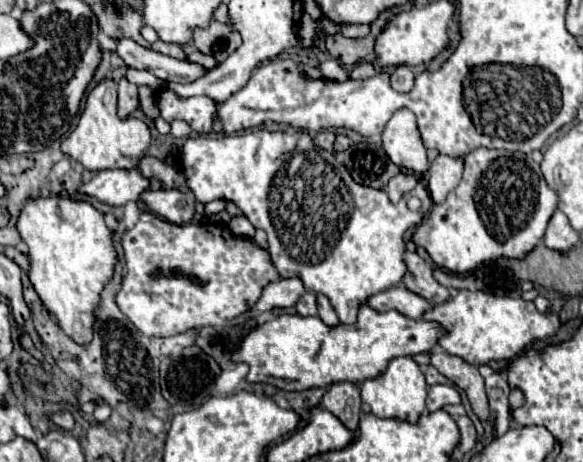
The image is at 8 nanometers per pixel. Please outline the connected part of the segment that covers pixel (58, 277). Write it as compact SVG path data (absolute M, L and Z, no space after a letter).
M67 192L29 198L17 218L17 232L29 252L29 280L43 300L45 308L55 314L59 326L79 344L91 340L93 308L99 302L103 284L111 278L117 254L111 244L111 230L103 214L89 202L73 200Z

